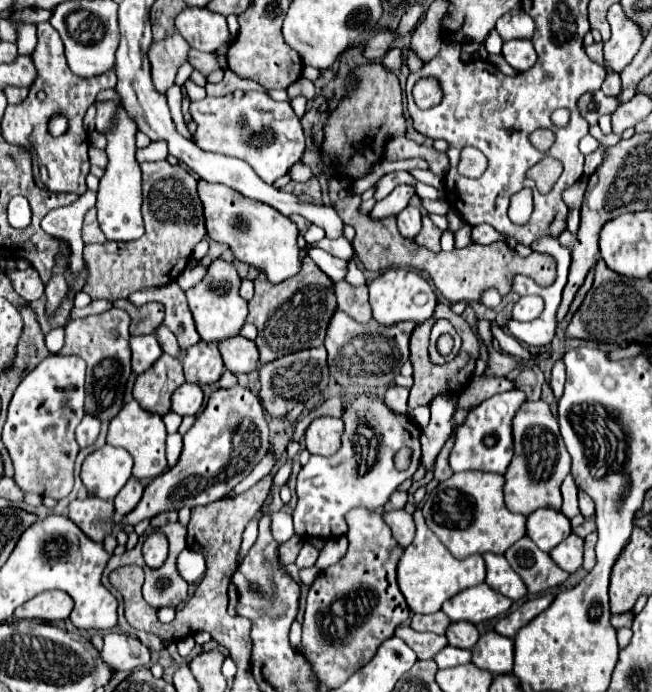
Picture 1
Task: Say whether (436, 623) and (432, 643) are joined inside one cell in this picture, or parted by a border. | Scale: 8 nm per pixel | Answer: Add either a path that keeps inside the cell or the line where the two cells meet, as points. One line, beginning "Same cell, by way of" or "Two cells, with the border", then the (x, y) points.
Two cells, with the border (409, 623), (415, 631), (433, 632), (437, 633), (437, 635), (445, 635)

